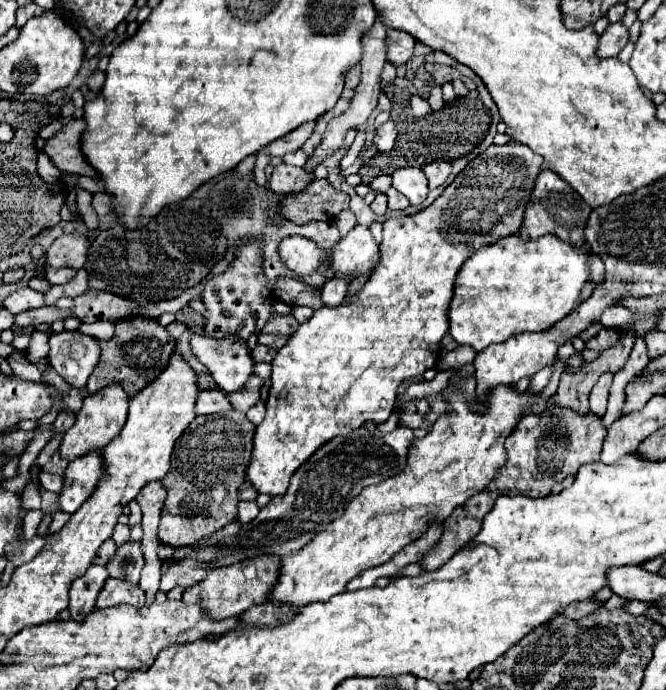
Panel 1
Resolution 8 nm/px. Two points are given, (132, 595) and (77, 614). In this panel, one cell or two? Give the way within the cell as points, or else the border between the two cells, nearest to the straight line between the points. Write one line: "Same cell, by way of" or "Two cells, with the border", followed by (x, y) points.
Two cells, with the border (95, 609), (96, 598), (98, 598), (100, 590), (104, 587), (104, 582), (109, 577)

